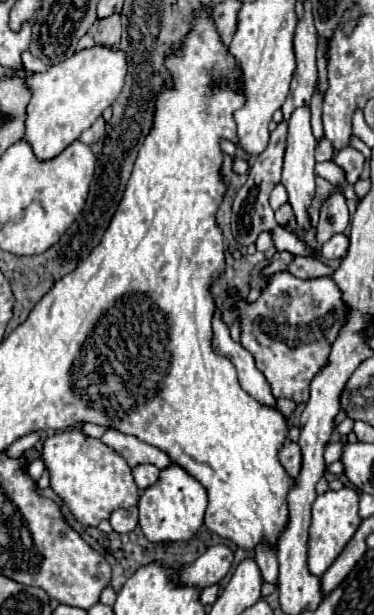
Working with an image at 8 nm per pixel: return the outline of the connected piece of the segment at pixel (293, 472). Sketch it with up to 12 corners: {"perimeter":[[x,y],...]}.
{"perimeter":[[286,441],[278,459],[290,477],[300,473],[300,447]]}

